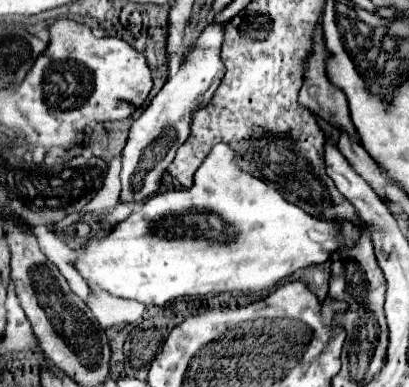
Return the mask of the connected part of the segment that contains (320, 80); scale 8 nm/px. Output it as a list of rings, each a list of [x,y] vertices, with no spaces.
[[[320,21],[316,23],[316,29],[314,29],[314,41],[312,41],[312,51],[310,55],[306,57],[306,63],[304,63],[304,85],[300,89],[300,105],[308,107],[314,115],[318,115],[320,119],[328,121],[330,125],[338,127],[338,129],[346,129],[350,135],[356,135],[354,131],[354,125],[350,121],[350,111],[348,111],[348,101],[346,101],[346,95],[340,87],[336,87],[328,75],[326,75],[326,61],[330,57],[330,51],[324,47],[324,35],[322,35],[322,25]]]

